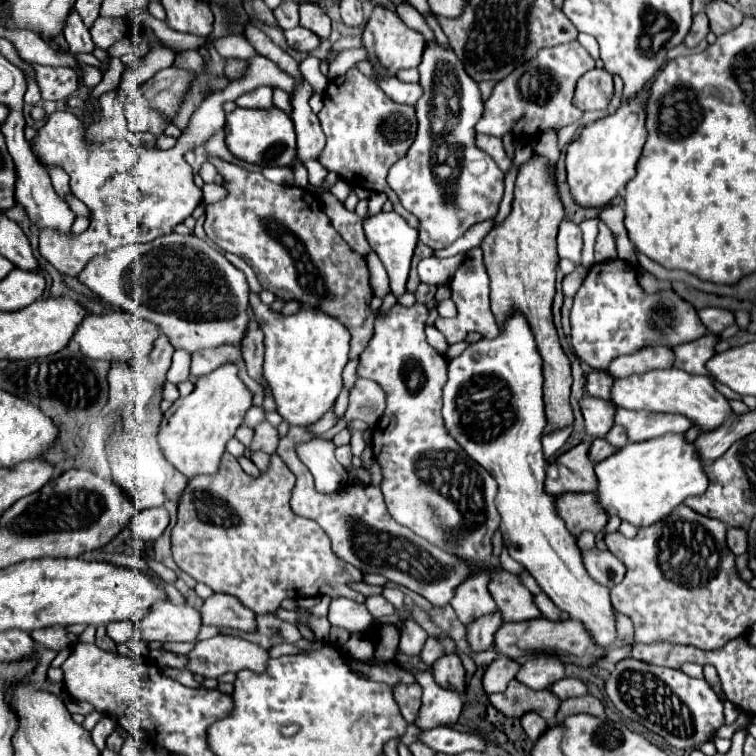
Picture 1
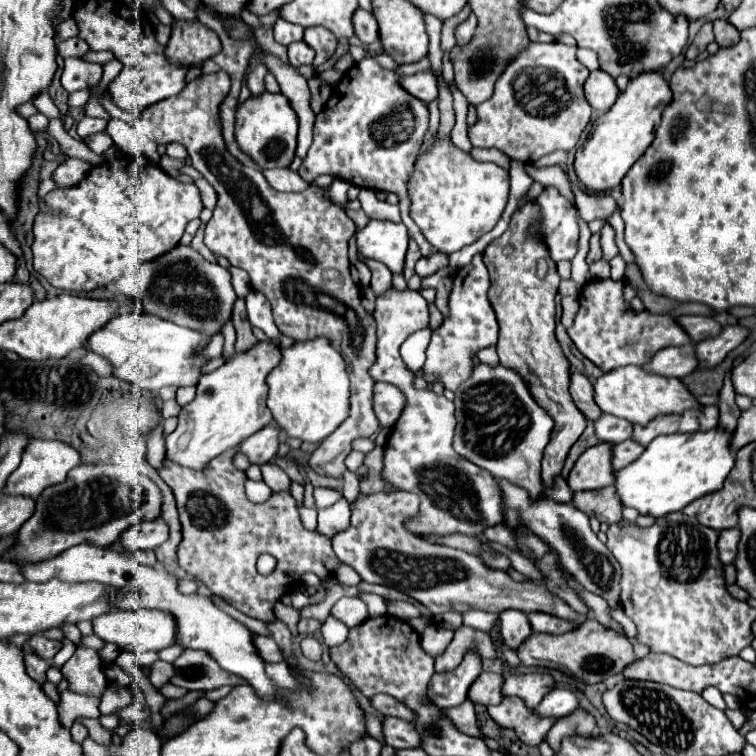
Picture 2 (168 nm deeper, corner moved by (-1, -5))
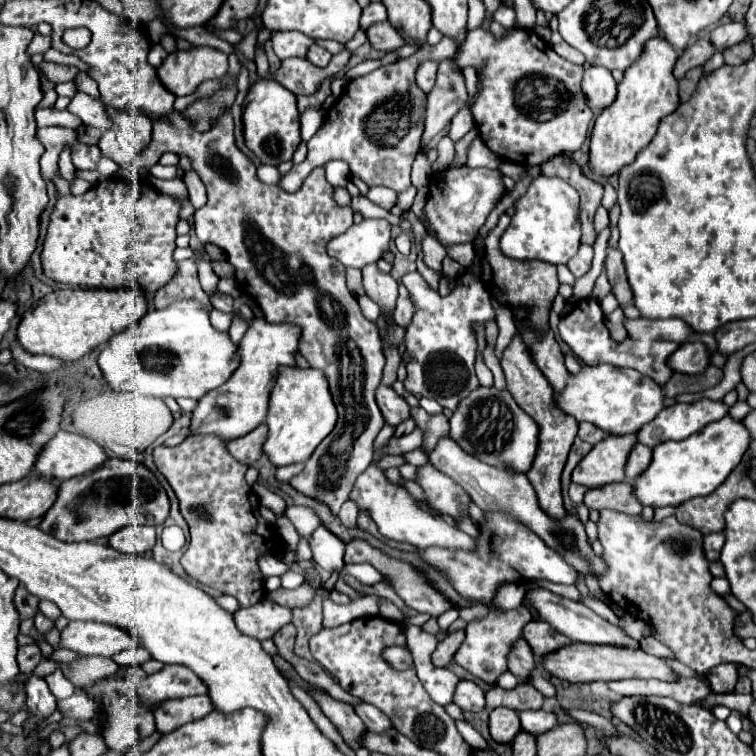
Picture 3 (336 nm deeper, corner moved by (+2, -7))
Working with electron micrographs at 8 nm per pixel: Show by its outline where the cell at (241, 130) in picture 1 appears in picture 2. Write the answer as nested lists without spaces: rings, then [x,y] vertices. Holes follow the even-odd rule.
[[[284,94],[250,96],[236,114],[236,142],[260,168],[288,168],[296,152],[298,116]]]

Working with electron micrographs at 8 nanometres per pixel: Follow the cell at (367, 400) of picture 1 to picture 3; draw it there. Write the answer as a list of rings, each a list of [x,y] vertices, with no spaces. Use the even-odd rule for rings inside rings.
[[[381,384],[377,388],[377,406],[383,412],[385,422],[391,426],[397,426],[409,418],[409,404],[399,394],[395,394],[395,390],[389,386]]]

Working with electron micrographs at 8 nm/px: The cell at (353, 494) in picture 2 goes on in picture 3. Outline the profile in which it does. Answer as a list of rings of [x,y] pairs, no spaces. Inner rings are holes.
[[[347,500],[343,506],[341,506],[341,512],[339,512],[339,516],[341,516],[341,520],[343,520],[343,524],[345,526],[355,526],[355,522],[357,522],[357,504],[353,504],[353,500]]]

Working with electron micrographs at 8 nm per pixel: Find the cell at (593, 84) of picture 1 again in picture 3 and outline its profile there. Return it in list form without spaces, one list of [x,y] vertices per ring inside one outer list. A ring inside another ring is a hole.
[[[593,66],[585,70],[581,90],[585,94],[585,100],[591,110],[603,110],[609,104],[613,104],[617,96],[617,84],[607,68]]]

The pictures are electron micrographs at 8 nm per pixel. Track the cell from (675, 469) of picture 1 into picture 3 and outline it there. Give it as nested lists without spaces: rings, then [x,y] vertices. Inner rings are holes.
[[[725,416],[701,432],[679,440],[679,442],[663,442],[653,448],[653,460],[645,472],[637,480],[633,480],[633,494],[643,506],[663,508],[663,506],[679,506],[689,498],[711,494],[729,472],[741,462],[743,452],[749,446],[749,432],[741,422]]]

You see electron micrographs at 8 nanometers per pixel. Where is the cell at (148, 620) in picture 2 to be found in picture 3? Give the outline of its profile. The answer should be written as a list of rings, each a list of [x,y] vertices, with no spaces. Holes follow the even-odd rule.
[[[71,622],[61,632],[61,644],[63,648],[87,656],[115,656],[127,648],[133,648],[137,640],[135,636],[129,636],[129,632],[121,632],[121,628],[113,628],[113,624]]]

